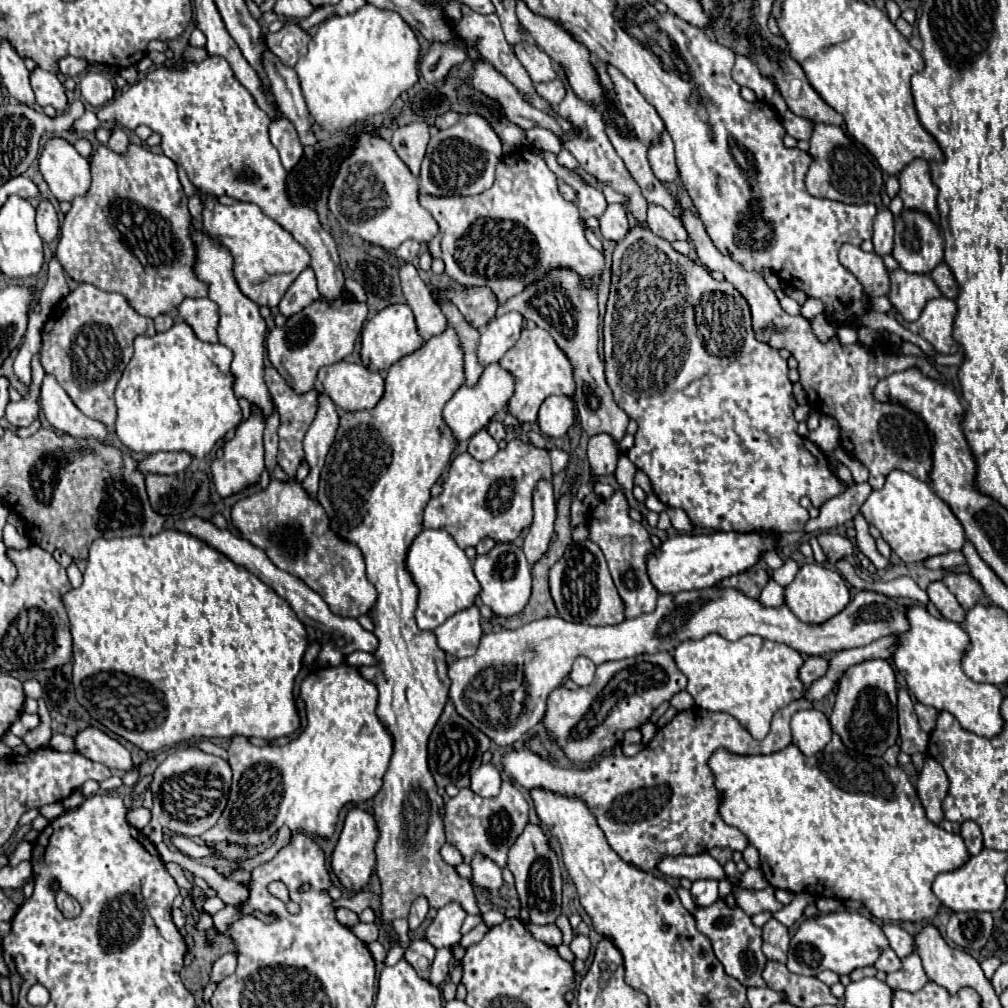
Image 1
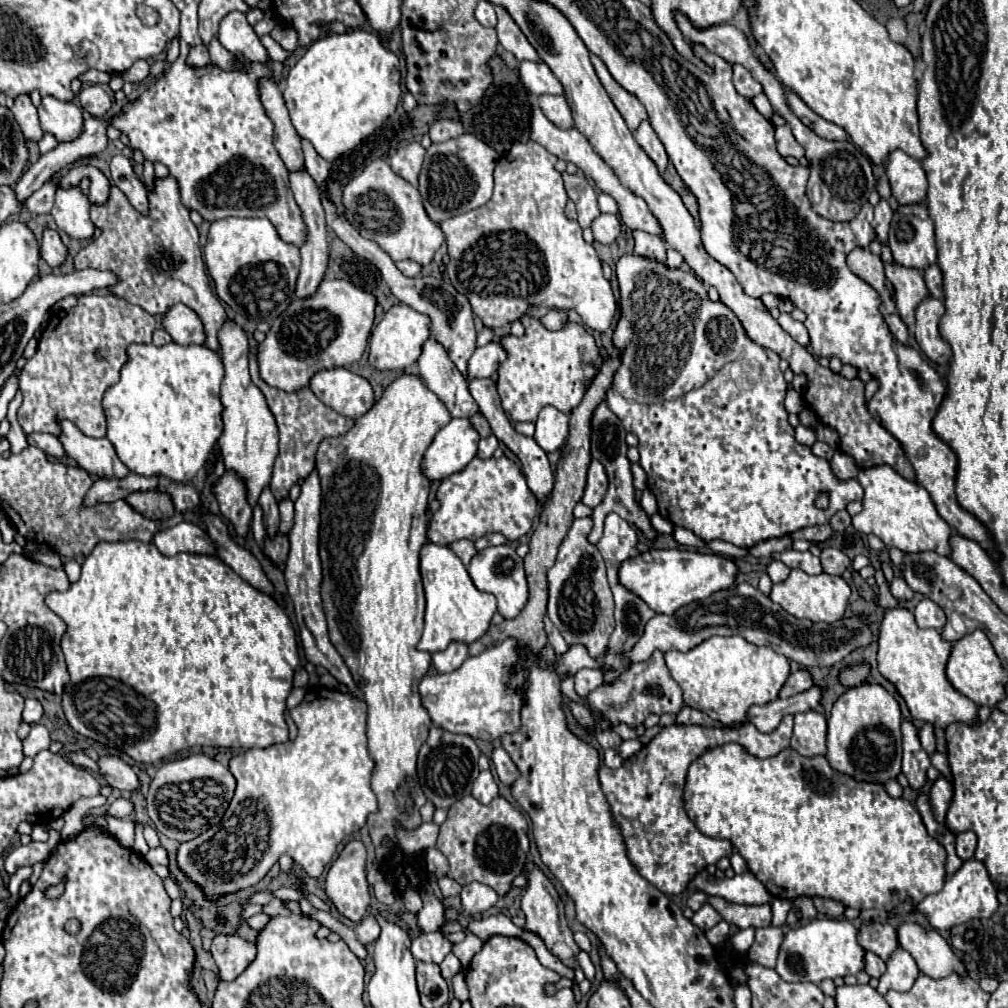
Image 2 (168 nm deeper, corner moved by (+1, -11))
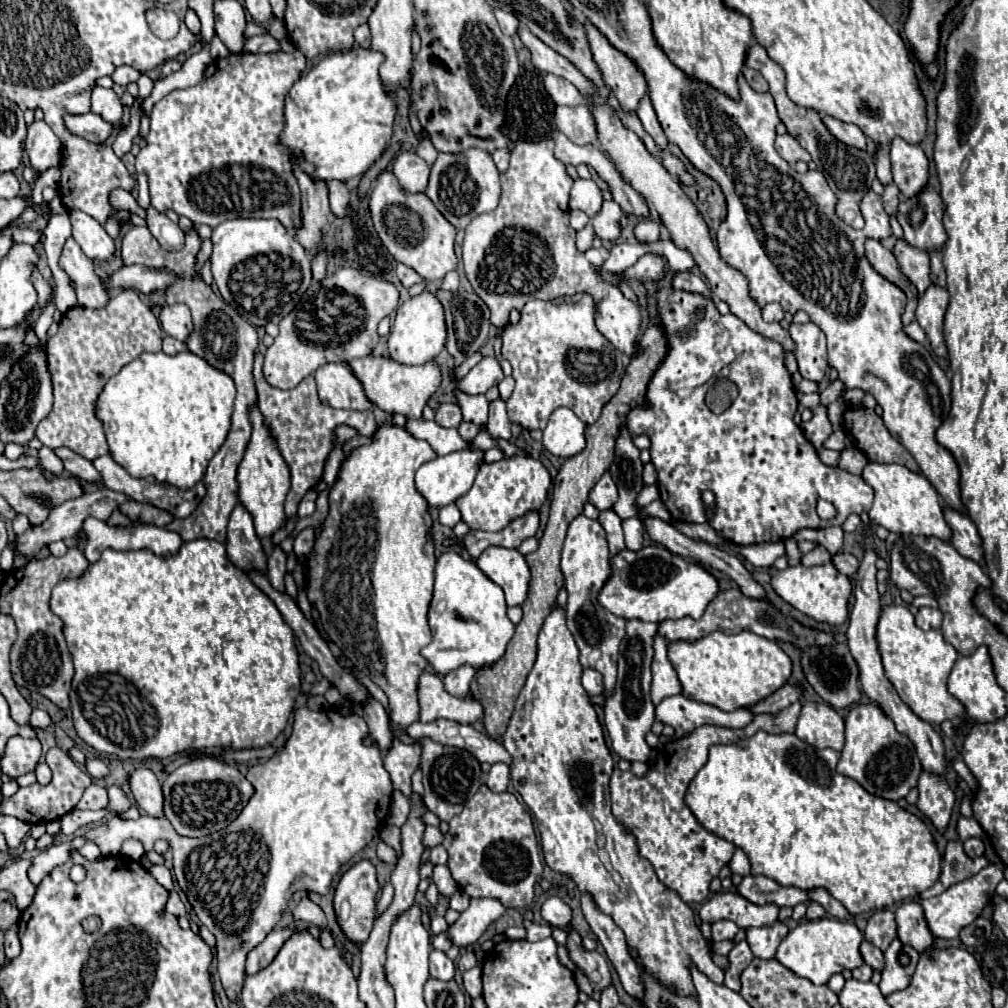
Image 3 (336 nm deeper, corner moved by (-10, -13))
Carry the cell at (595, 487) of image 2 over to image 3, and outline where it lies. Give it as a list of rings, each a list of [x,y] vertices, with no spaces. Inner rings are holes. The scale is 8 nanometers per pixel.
[[[604,473],[604,475],[600,477],[600,481],[592,487],[588,501],[590,501],[596,509],[604,511],[604,509],[612,509],[612,505],[616,503],[616,499],[618,499],[616,483],[612,481],[610,473]]]

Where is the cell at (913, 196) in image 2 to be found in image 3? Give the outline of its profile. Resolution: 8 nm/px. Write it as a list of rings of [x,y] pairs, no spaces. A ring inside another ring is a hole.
[[[894,137],[890,143],[890,159],[894,183],[906,197],[914,197],[930,177],[924,151],[920,149],[920,145],[912,145],[902,137]]]

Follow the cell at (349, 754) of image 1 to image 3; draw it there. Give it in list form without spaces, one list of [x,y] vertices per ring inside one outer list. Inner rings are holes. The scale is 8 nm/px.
[[[300,707],[294,715],[292,735],[286,741],[282,753],[276,753],[266,763],[258,763],[248,769],[246,779],[254,785],[256,793],[250,803],[242,809],[242,813],[222,831],[212,833],[208,837],[192,839],[182,837],[174,831],[166,817],[150,817],[140,815],[136,821],[110,817],[106,823],[72,837],[70,841],[62,841],[50,845],[48,849],[40,851],[28,867],[28,879],[38,885],[46,873],[50,873],[62,859],[66,863],[72,851],[80,851],[86,841],[92,841],[100,847],[102,855],[118,855],[120,845],[126,839],[138,839],[146,851],[153,849],[153,843],[164,839],[172,847],[174,855],[174,875],[180,889],[186,893],[194,913],[198,919],[214,933],[216,937],[216,959],[218,959],[218,975],[222,987],[230,1001],[238,1001],[238,995],[244,985],[246,977],[246,955],[258,943],[266,939],[266,935],[278,925],[288,907],[288,901],[296,891],[314,891],[326,895],[332,887],[334,875],[340,871],[344,863],[348,863],[358,851],[362,851],[378,829],[384,825],[390,809],[392,799],[392,781],[388,771],[382,765],[382,755],[378,745],[366,747],[362,737],[368,735],[366,721],[358,715],[342,717],[336,709],[326,711],[310,711],[308,707]]]

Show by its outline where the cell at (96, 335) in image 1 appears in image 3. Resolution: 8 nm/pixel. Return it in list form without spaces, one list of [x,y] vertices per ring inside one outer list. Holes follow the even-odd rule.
[[[124,289],[102,309],[68,309],[58,333],[48,339],[46,353],[54,385],[54,409],[46,421],[40,421],[36,437],[46,447],[68,447],[90,461],[106,455],[106,435],[102,433],[102,423],[94,417],[94,401],[108,377],[144,351],[162,351],[162,329],[158,317],[142,303],[136,291]]]

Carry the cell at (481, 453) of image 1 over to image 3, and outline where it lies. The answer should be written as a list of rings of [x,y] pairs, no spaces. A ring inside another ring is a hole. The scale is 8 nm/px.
[[[494,399],[490,401],[490,419],[486,425],[486,431],[492,437],[502,437],[502,439],[512,439],[510,433],[510,419],[506,415],[506,401],[504,399]]]

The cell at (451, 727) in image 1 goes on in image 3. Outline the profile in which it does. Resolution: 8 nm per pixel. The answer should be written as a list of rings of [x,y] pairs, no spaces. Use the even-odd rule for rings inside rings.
[[[422,741],[420,765],[424,773],[424,805],[442,821],[450,821],[454,815],[458,815],[464,803],[480,787],[480,763],[476,757],[470,757],[470,753],[466,753],[464,749],[444,747],[434,741]]]

